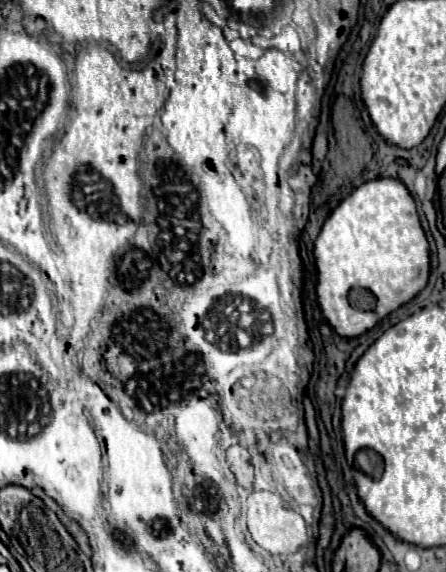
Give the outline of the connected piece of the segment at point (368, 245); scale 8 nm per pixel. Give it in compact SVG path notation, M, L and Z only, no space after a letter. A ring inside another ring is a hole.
M397 179L367 181L357 187L327 217L315 241L317 265L317 301L329 325L341 337L359 337L375 327L383 317L409 303L429 279L429 243L419 223L415 201L407 187Z

